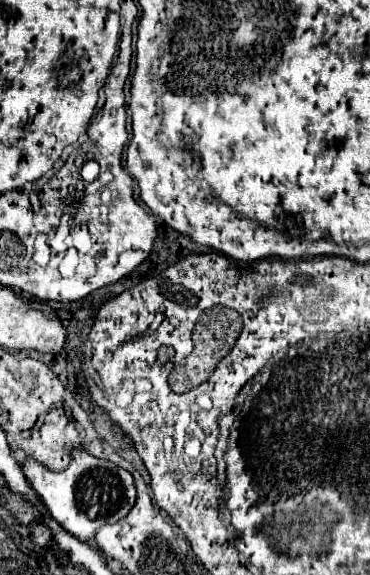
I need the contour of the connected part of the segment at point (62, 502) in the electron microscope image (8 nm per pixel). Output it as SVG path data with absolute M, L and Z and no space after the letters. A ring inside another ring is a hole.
M76 447L76 451L72 451L70 455L72 455L72 461L68 469L62 469L62 471L44 469L44 465L40 465L38 461L32 461L32 457L24 457L20 467L28 485L36 491L36 495L46 505L54 521L58 521L62 529L78 537L82 543L96 545L94 543L96 529L100 529L104 523L116 523L124 519L130 513L132 505L136 503L134 477L126 469L110 461L90 455L82 447Z

